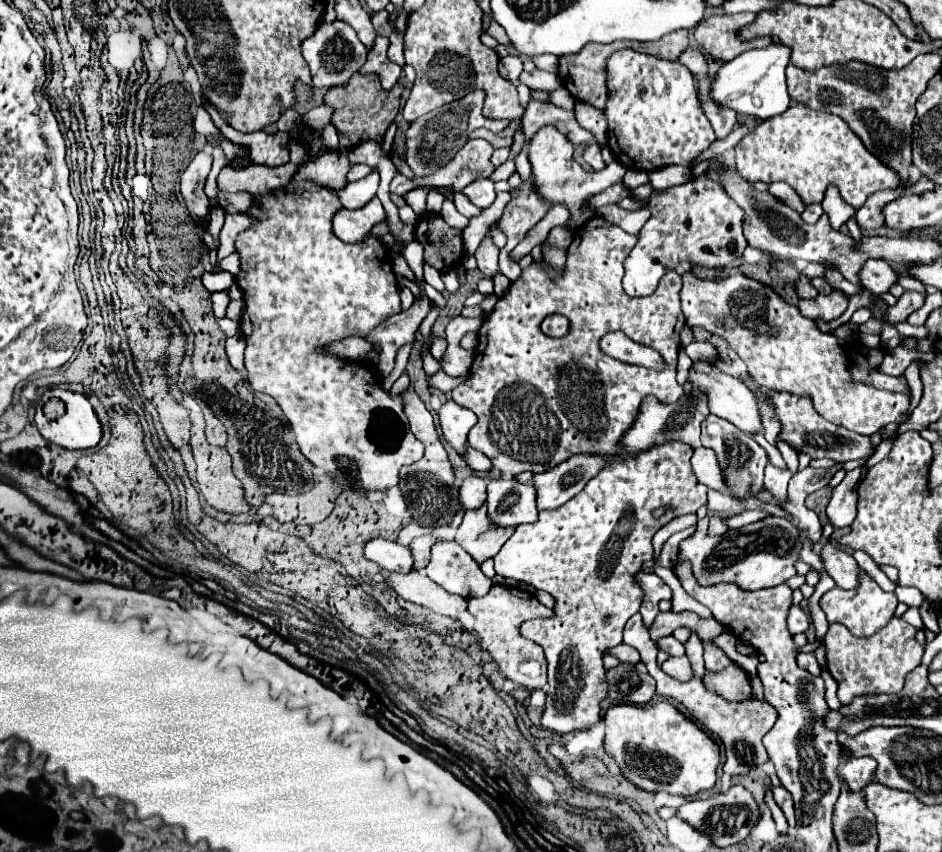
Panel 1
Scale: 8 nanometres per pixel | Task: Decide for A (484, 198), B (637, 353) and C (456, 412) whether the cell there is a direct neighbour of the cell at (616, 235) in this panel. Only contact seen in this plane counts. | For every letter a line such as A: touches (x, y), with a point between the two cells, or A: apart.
A: apart
B: touches (634, 342)
C: touches (467, 408)

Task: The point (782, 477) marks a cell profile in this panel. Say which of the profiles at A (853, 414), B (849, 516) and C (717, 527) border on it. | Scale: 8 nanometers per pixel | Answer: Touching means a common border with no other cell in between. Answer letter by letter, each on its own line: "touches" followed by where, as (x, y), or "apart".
A: apart
B: apart
C: apart

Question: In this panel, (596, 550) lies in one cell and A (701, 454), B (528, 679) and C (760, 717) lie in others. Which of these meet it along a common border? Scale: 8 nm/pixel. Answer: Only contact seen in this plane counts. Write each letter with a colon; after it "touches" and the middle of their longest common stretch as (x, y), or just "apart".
A: touches (694, 472)
B: touches (536, 643)
C: touches (626, 623)

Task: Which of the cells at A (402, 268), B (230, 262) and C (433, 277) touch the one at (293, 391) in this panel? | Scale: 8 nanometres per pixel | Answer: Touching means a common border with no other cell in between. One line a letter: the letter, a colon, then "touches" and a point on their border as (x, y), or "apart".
A: touches (393, 270)
B: touches (239, 262)
C: apart

